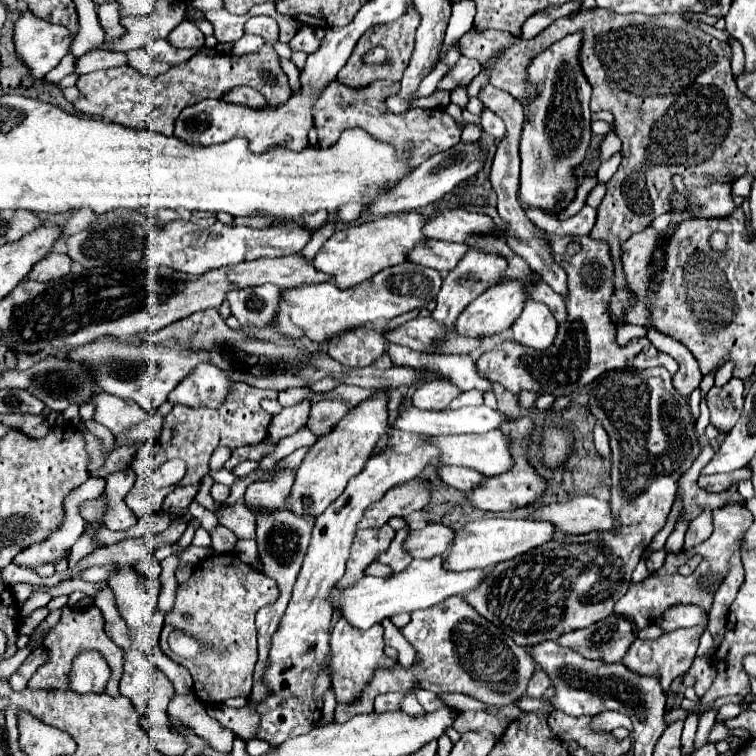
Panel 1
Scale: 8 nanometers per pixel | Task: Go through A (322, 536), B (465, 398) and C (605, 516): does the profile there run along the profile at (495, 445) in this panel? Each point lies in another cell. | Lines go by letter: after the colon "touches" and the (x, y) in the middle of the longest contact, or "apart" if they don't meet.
A: touches (436, 447)
B: apart
C: apart

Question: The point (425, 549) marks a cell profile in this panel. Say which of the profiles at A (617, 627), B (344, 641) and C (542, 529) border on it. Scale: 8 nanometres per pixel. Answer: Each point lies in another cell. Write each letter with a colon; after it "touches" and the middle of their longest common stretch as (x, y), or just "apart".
A: apart
B: apart
C: touches (450, 543)

